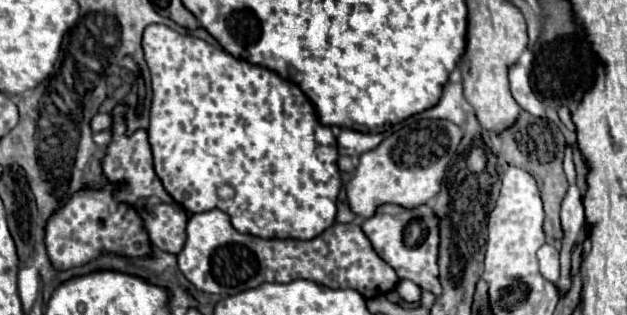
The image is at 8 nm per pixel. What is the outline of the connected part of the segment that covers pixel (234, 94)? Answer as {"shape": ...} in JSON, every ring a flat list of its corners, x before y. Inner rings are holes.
{"shape":[[151,24,145,28,143,32,143,50,145,50,145,60,147,66,151,70,151,84,153,84,153,100,150,107,150,124,147,130,149,144,151,144,151,152,153,152,153,162,155,162,155,172,159,176,159,180,163,182,165,190,175,198,175,202,179,202,185,210,189,212,207,212,213,208,219,208,223,212,229,214,231,224,237,232,241,234,251,234,257,238,295,238,295,240,313,240,319,234,323,234,329,226,335,224,335,216,337,216,337,194,341,188,341,178,339,178,339,168,337,168,337,146,335,146,335,136,331,132,331,128,323,126,317,120,317,114,311,106,311,102,307,102,307,96,297,88,297,86,287,86,291,82,279,78,275,72,263,68,263,66,255,66,249,64,245,60,239,60,231,54,227,54,221,48,215,48,211,44,207,44,201,38,193,38,193,36,185,36,179,34,167,26,161,24],[219,184,231,184,235,188,235,198,233,200,219,200,215,194,215,188]]}

